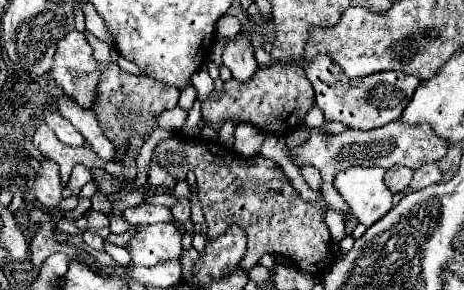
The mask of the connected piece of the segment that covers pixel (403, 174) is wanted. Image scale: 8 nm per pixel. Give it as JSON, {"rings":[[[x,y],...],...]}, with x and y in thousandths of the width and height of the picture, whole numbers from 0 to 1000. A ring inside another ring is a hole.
{"rings":[[[847,569],[843,583],[834,583],[830,624],[834,624],[834,645],[838,645],[843,666],[860,666],[860,659],[869,659],[881,638],[886,583],[869,576],[869,569]]]}

